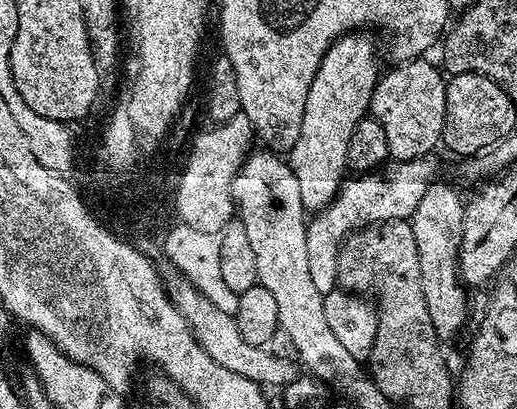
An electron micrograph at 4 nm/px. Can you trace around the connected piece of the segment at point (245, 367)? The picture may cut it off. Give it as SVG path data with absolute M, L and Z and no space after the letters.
M170 270L164 276L165 288L176 309L186 318L197 342L202 345L210 358L218 362L220 366L225 366L228 370L241 374L256 384L264 388L277 386L282 388L291 381L296 380L300 374L297 363L288 358L275 357L265 345L255 345L246 342L242 334L238 334L238 326L235 317L216 308L208 298L199 292L187 279L177 271Z

